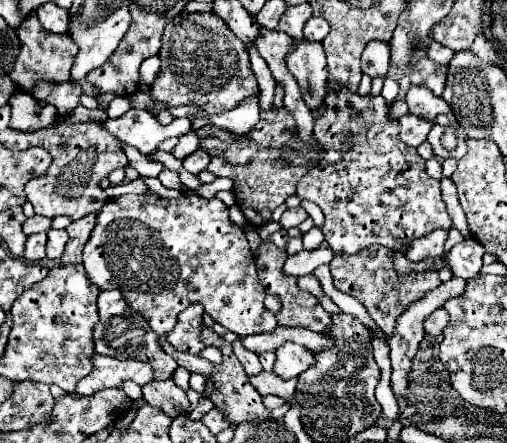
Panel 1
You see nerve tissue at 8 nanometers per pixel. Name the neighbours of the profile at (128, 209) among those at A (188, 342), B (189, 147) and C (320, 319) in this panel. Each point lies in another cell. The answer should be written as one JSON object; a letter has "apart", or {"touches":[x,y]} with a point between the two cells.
{"A":{"touches":[183,310]},"B":"apart","C":{"touches":[257,275]}}

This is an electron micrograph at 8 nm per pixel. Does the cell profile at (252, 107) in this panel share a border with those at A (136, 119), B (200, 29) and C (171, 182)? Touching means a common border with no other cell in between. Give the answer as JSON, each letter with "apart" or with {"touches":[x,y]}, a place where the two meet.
{"A":{"touches":[190,124]},"B":{"touches":[228,110]},"C":"apart"}

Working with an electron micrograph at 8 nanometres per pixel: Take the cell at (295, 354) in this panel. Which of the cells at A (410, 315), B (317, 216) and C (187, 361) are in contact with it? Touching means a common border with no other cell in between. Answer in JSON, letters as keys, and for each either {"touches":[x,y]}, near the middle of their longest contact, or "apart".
{"A":"apart","B":"apart","C":"apart"}

